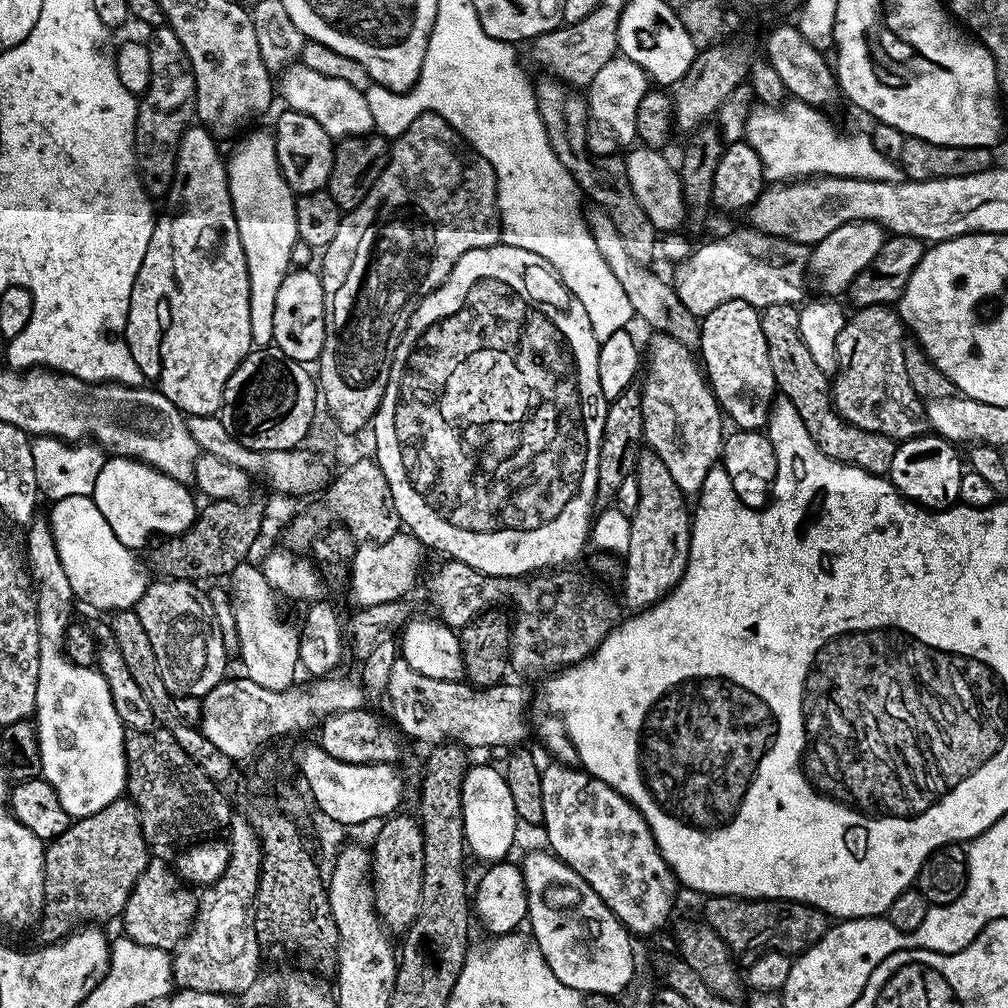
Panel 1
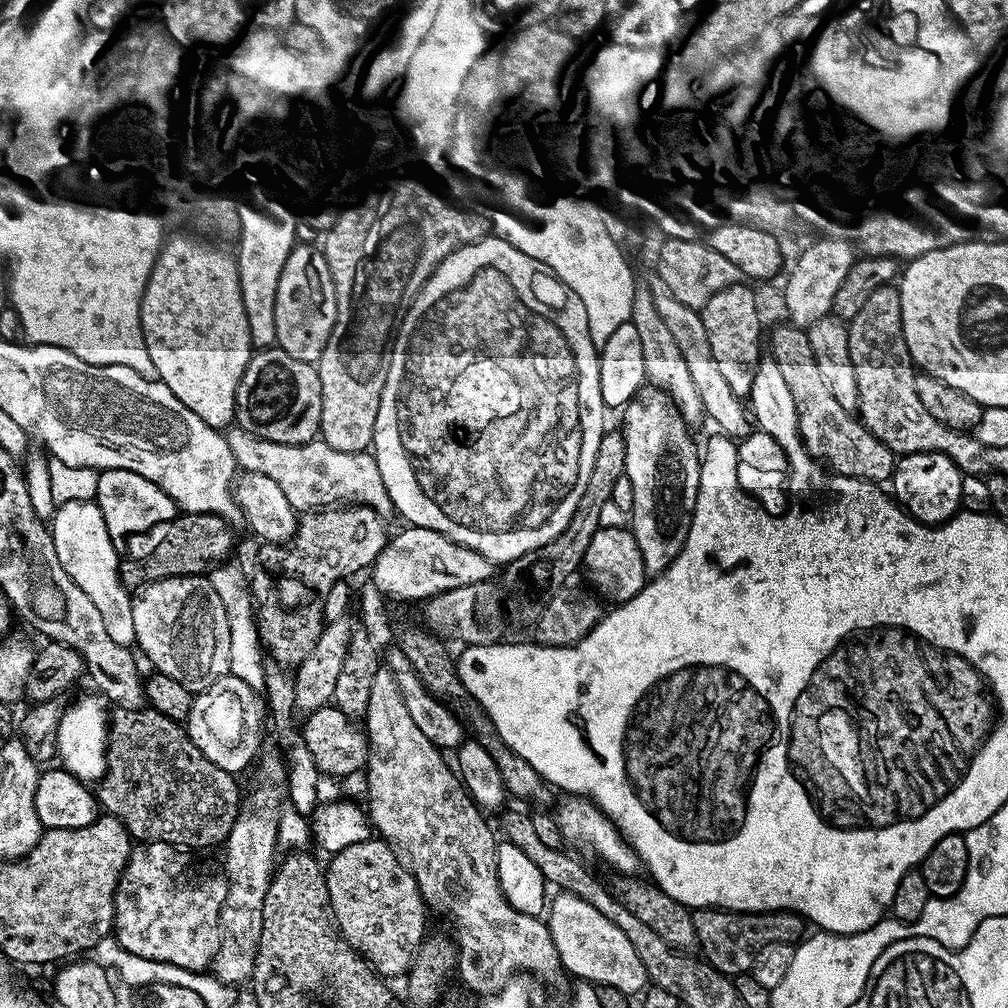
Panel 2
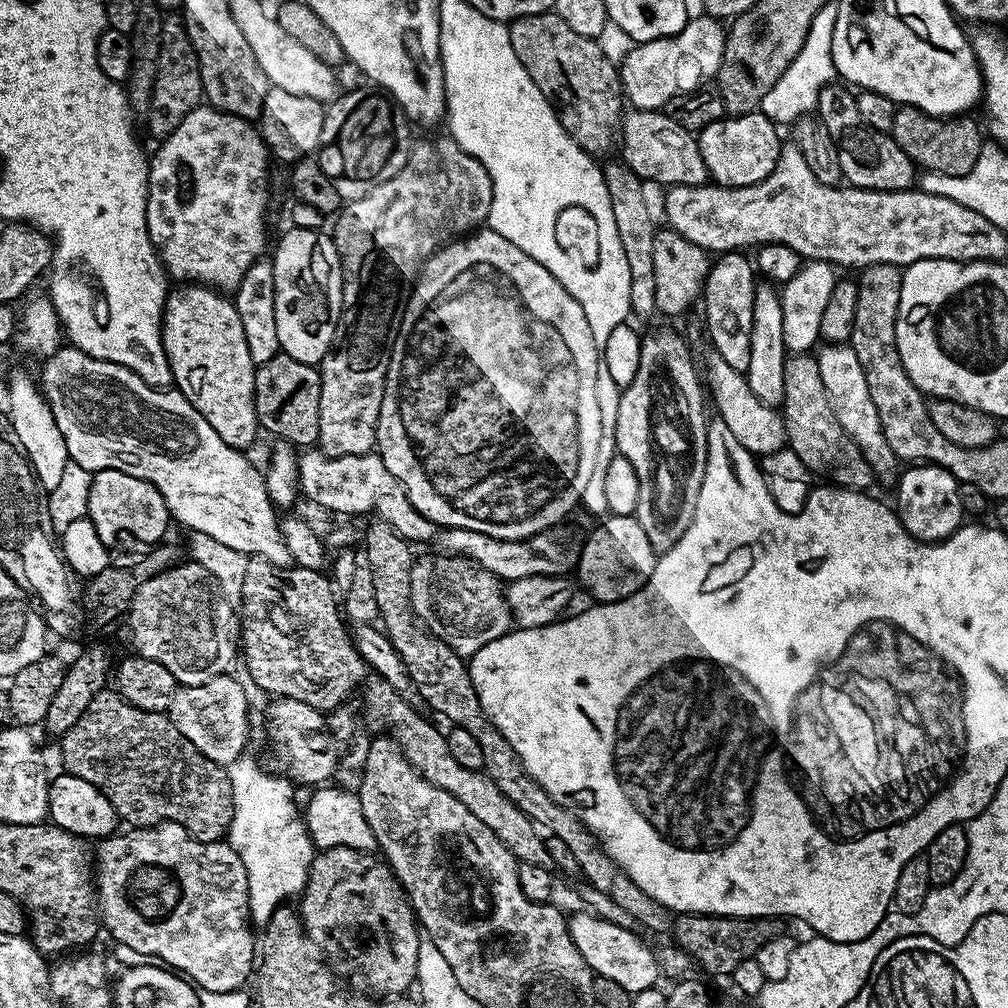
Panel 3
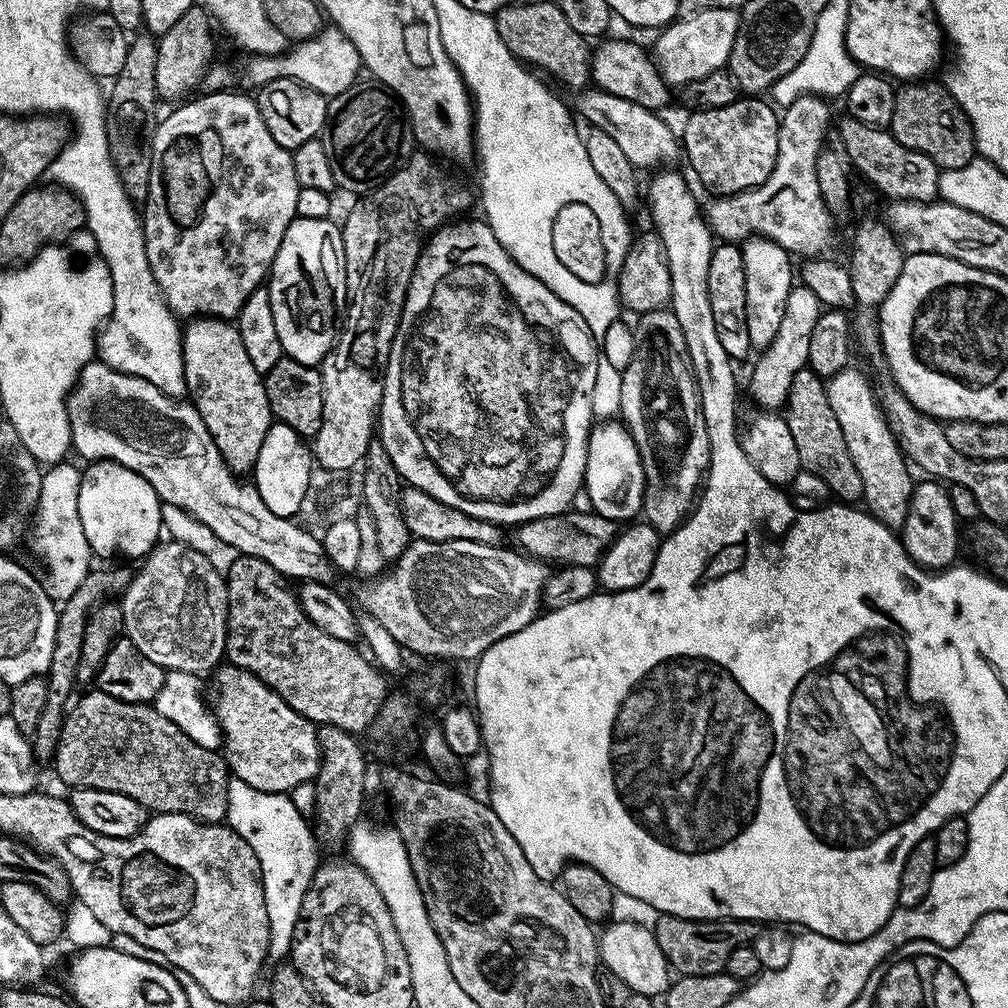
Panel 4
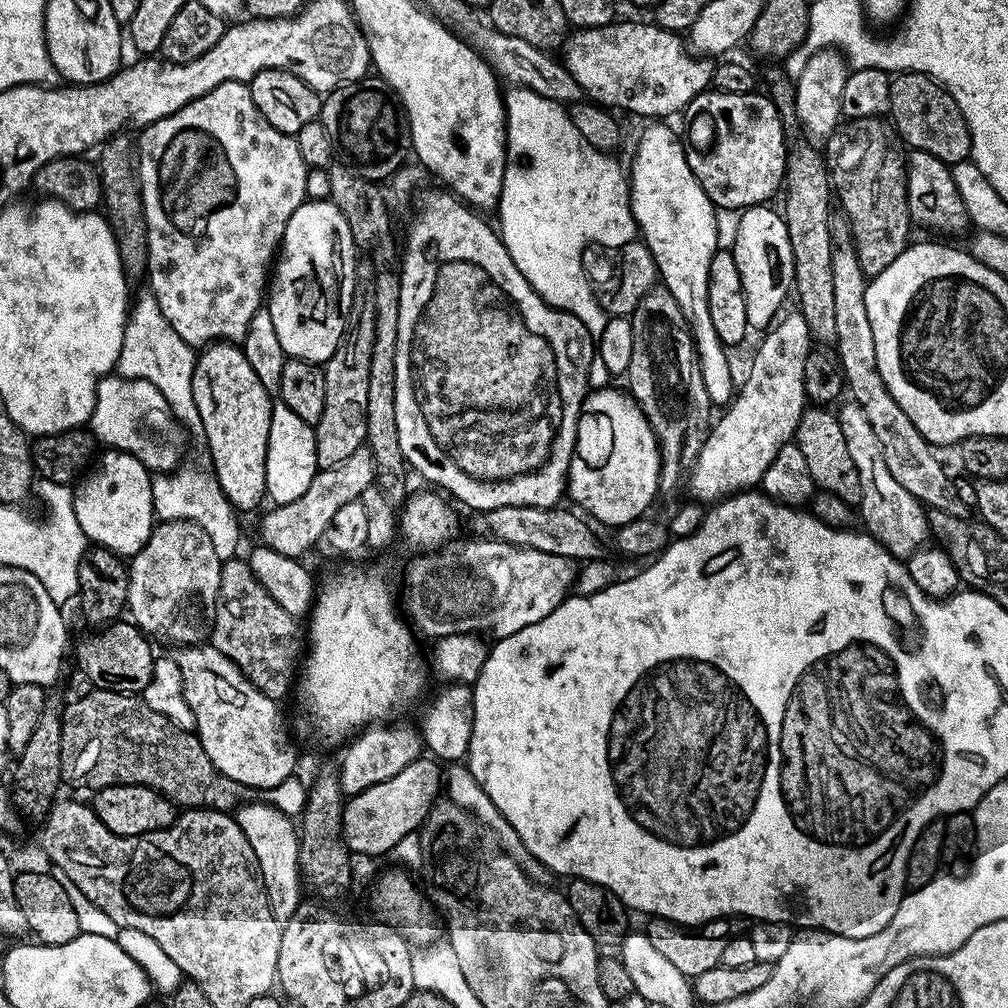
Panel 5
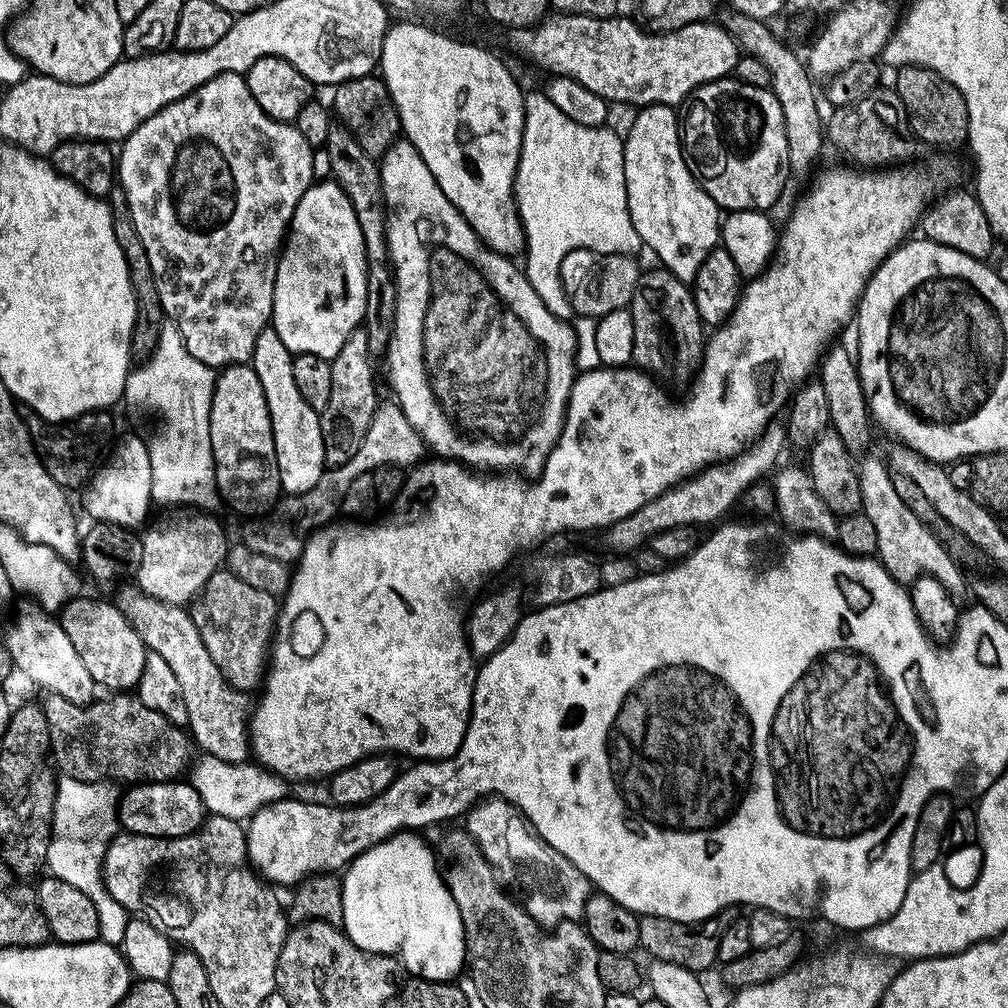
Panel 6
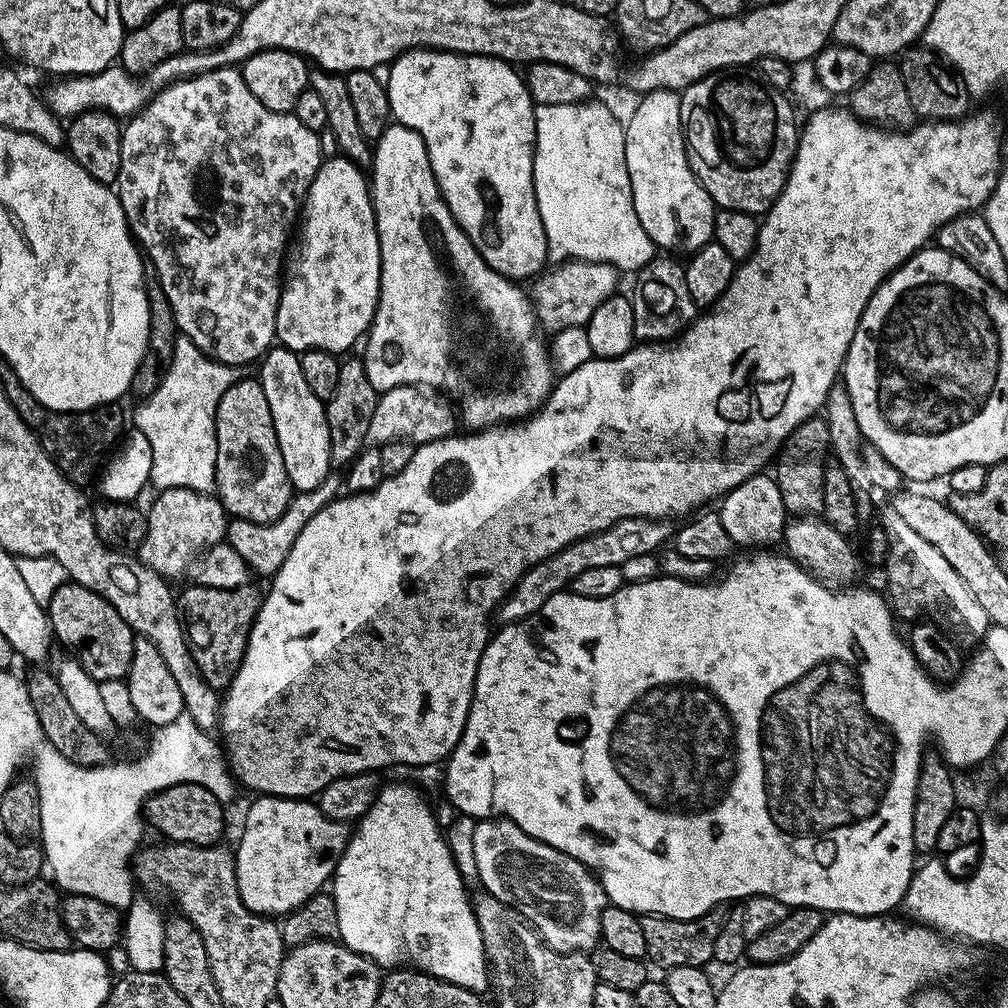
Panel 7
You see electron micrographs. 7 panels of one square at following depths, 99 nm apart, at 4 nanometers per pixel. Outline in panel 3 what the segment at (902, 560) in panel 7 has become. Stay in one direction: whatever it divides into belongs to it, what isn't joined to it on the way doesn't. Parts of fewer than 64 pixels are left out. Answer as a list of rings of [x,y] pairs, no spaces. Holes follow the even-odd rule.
[[[825,343],[823,347],[821,352],[815,353],[818,374],[822,374],[822,386],[826,386],[826,398],[830,402],[830,410],[834,410],[834,418],[838,418],[838,426],[842,426],[858,450],[862,450],[866,462],[872,467],[873,477],[888,476],[892,471],[895,473],[898,461],[894,450],[890,450],[890,442],[886,442],[886,436],[882,434],[878,409],[874,406],[874,398],[870,398],[870,386],[866,386],[866,374],[862,374],[858,354],[854,354],[851,343]]]

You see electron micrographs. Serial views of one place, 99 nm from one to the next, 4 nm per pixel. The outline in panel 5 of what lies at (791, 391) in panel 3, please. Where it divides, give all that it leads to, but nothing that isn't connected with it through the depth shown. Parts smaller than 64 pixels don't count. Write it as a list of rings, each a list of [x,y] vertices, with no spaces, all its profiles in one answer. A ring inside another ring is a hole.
[[[824,406],[806,407],[797,427],[794,443],[806,457],[813,485],[821,492],[829,492],[842,502],[856,506],[862,498],[862,478],[858,478],[858,466],[854,466],[854,458],[850,458],[839,415],[835,411],[828,411],[832,410]]]

